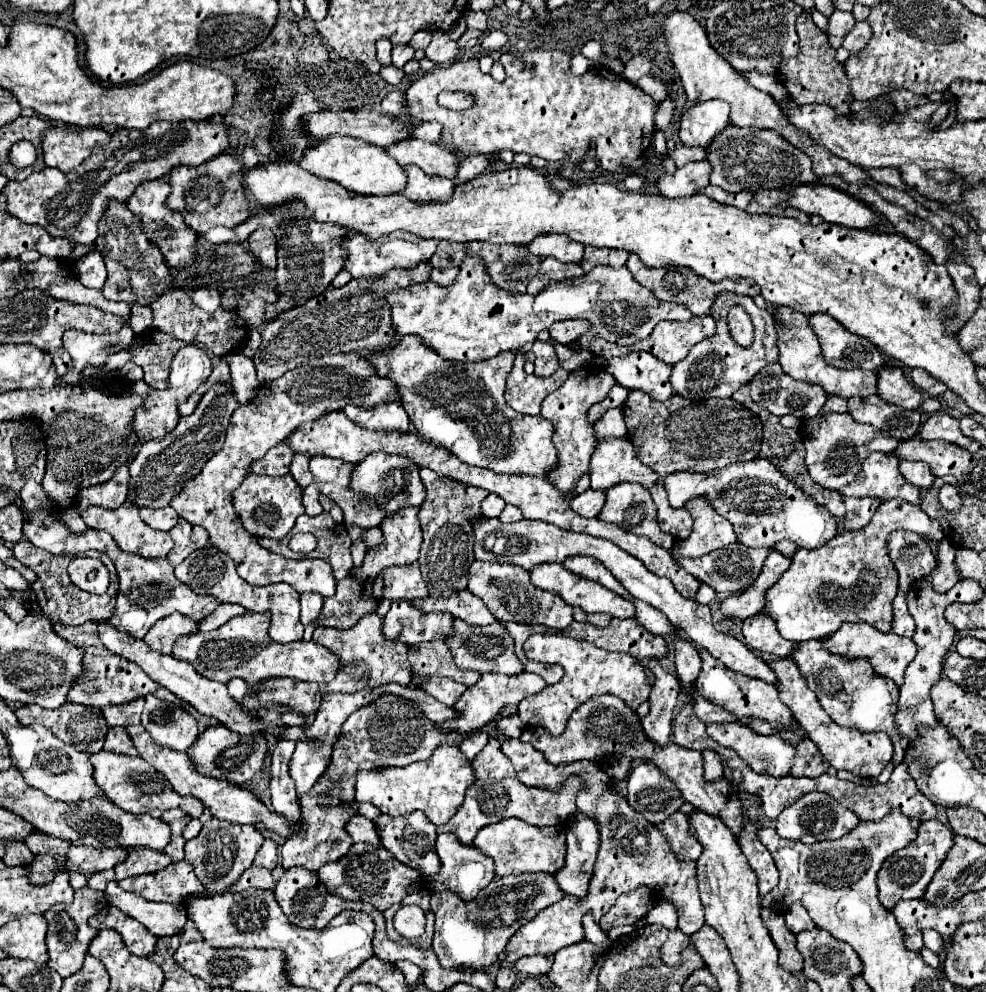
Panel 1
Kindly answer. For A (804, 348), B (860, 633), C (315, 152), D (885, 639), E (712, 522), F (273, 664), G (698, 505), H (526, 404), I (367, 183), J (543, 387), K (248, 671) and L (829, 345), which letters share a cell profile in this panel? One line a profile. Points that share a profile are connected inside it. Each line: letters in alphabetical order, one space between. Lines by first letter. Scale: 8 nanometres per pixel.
A
B D
C I
E G
F K
H J
L

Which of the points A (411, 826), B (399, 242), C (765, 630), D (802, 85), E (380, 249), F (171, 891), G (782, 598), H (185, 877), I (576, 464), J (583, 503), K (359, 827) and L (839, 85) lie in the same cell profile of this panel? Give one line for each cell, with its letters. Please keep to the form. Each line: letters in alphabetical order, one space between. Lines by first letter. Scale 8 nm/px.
A
B E
C
D L
F H
G
I
J
K

